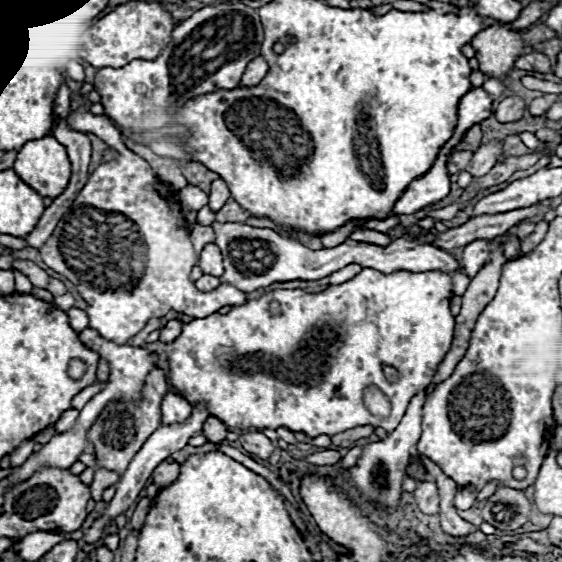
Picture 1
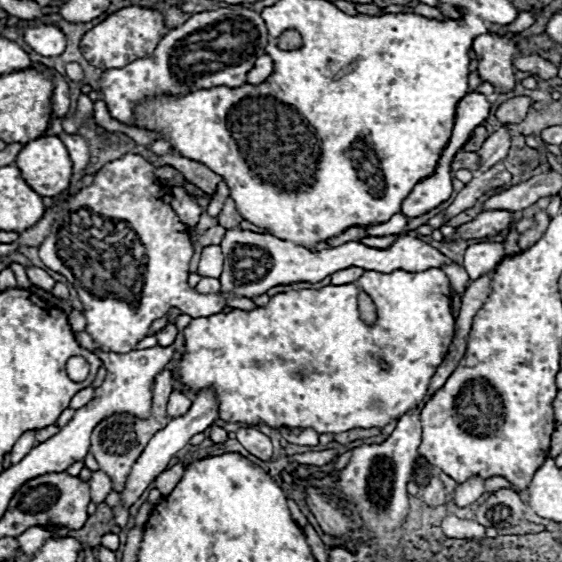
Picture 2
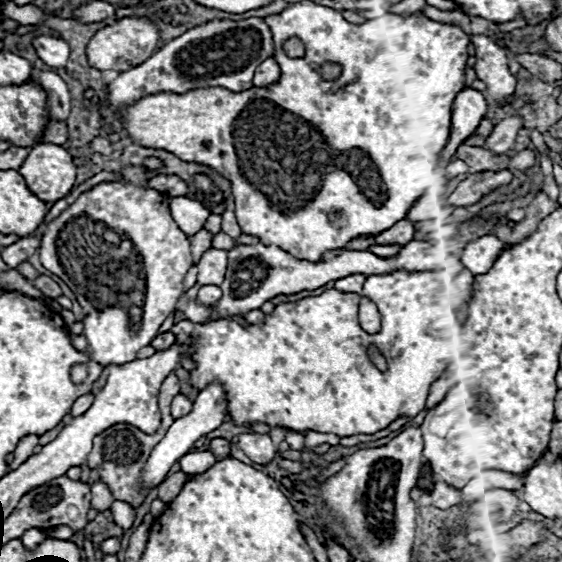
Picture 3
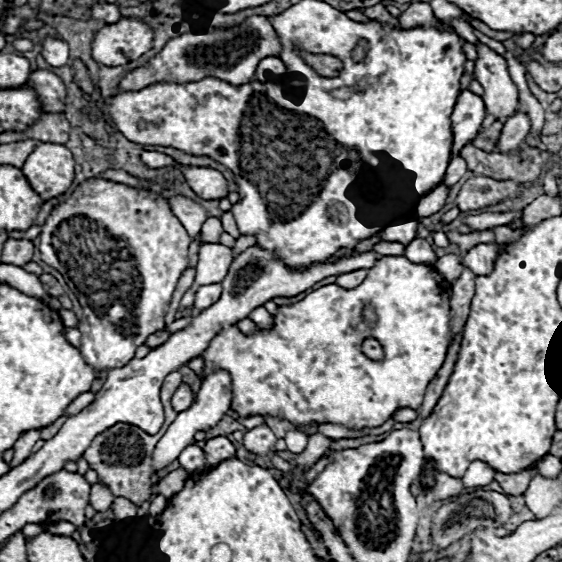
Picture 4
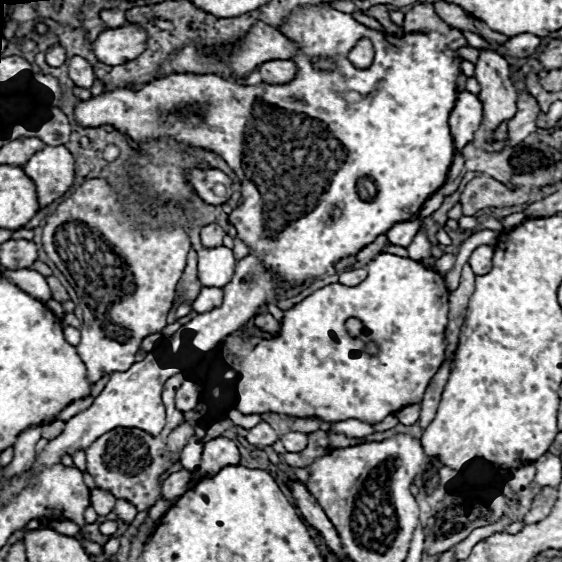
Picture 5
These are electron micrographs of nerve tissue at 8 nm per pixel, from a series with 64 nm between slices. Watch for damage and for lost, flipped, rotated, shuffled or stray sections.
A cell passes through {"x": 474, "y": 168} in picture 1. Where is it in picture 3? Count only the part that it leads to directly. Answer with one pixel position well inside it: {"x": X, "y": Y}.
{"x": 505, "y": 133}

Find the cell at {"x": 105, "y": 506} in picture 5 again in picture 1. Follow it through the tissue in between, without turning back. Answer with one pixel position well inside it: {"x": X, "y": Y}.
{"x": 103, "y": 479}

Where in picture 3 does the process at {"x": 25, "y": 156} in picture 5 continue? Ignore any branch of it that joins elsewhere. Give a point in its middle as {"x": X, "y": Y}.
{"x": 12, "y": 160}

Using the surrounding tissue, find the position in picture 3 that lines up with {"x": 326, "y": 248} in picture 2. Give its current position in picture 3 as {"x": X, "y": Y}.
{"x": 327, "y": 253}

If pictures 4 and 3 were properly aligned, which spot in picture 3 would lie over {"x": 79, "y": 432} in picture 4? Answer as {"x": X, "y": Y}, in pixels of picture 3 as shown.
{"x": 80, "y": 437}

